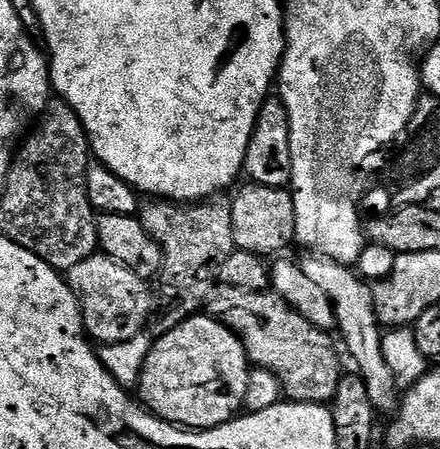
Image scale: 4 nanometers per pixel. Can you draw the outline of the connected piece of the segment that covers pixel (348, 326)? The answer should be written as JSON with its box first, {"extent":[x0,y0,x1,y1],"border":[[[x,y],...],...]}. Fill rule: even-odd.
{"extent":[303,257,399,413],"border":[[[309,257],[303,266],[307,277],[315,281],[323,289],[325,296],[333,302],[333,318],[336,330],[341,330],[341,339],[353,358],[361,380],[367,385],[367,394],[371,397],[371,405],[379,413],[396,412],[399,407],[399,388],[391,369],[387,369],[387,361],[383,361],[381,336],[383,328],[377,321],[377,313],[373,308],[373,293],[370,284],[352,266],[337,263],[324,257]]]}

